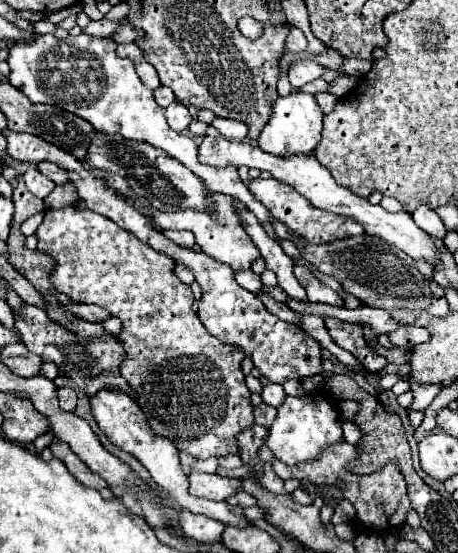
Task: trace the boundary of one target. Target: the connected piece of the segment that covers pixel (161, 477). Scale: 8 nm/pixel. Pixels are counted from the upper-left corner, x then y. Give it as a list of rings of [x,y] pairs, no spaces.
[[[99,391],[95,397],[91,397],[91,411],[93,411],[93,417],[99,425],[99,429],[107,435],[107,439],[131,453],[137,461],[141,461],[141,465],[151,473],[153,481],[181,507],[181,509],[187,509],[191,513],[203,513],[207,517],[213,517],[213,519],[219,519],[221,523],[225,525],[249,525],[247,519],[241,517],[241,507],[231,507],[229,503],[211,503],[207,499],[201,499],[201,497],[193,497],[187,487],[189,487],[189,481],[187,481],[187,475],[181,471],[181,463],[179,463],[179,449],[171,445],[169,439],[161,439],[157,437],[157,433],[153,433],[153,429],[149,429],[149,423],[145,421],[145,415],[141,413],[139,405],[125,393],[121,391]]]

